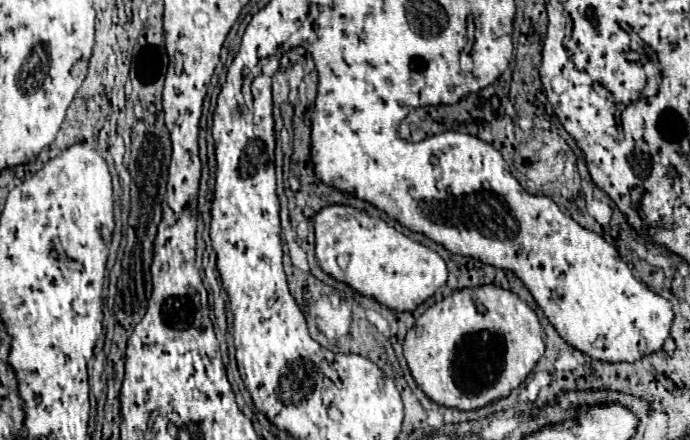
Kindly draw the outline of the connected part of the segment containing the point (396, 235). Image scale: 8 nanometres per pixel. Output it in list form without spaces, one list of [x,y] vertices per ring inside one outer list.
[[[328,205],[314,217],[314,233],[316,259],[322,271],[390,309],[412,311],[446,283],[446,263],[436,251],[396,231],[380,217],[370,217],[362,209]]]

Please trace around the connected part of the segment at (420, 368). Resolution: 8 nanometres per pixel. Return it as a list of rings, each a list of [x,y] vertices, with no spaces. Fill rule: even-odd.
[[[484,285],[454,291],[452,295],[428,307],[418,317],[416,325],[406,333],[404,357],[414,381],[432,401],[444,407],[466,411],[490,405],[492,401],[502,399],[516,389],[544,355],[544,347],[544,333],[534,309],[526,305],[514,291],[504,291],[496,285]]]

